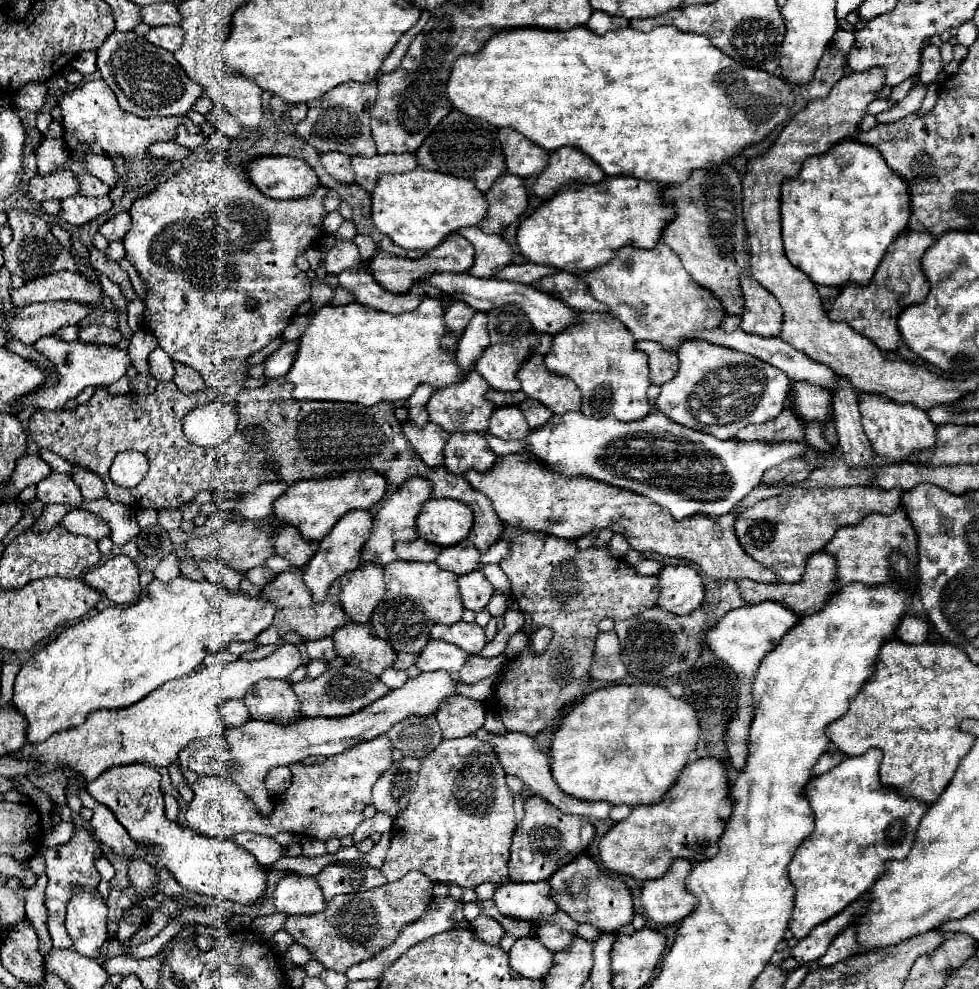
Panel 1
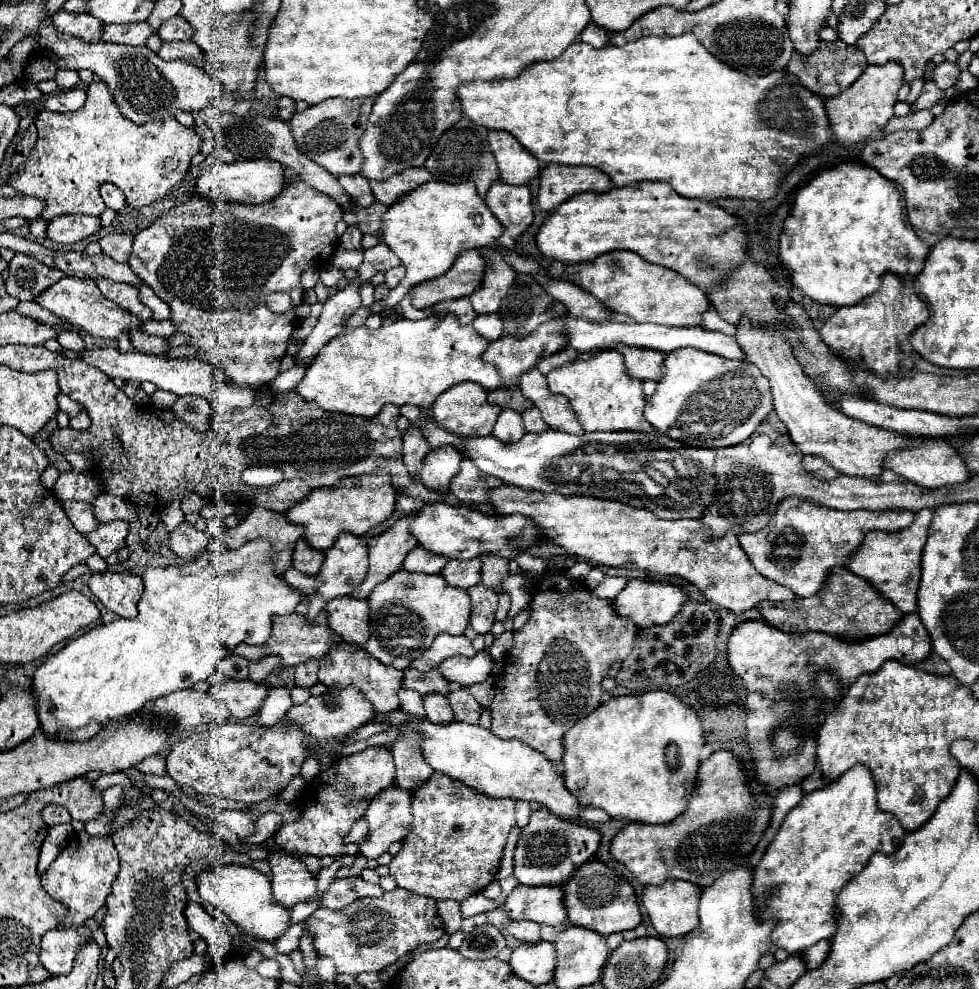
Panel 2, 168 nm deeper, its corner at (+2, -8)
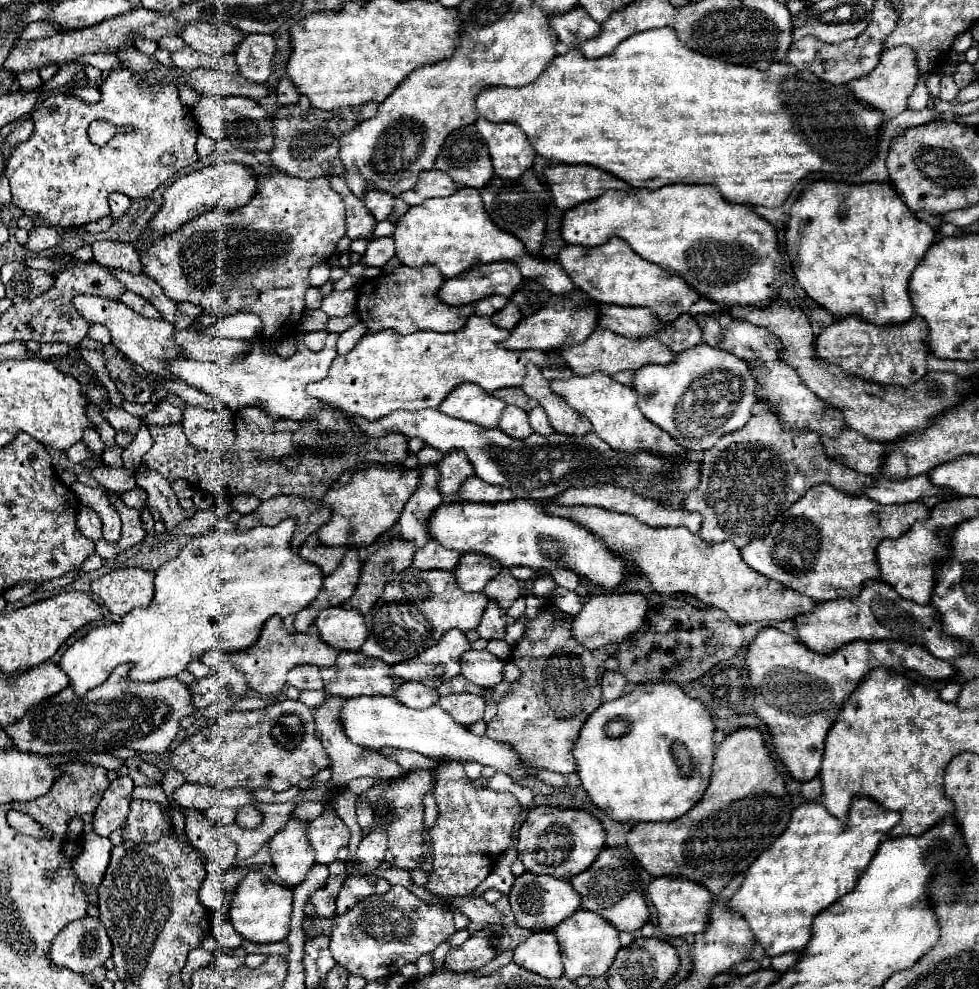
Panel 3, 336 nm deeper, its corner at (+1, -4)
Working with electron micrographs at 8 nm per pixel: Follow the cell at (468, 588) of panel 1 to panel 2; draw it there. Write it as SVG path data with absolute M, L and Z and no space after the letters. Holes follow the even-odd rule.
M482 584L474 586L474 590L468 590L468 594L472 598L470 626L478 634L488 634L492 624L494 624L494 612L496 612L496 606L498 606L498 594L494 594L494 590L488 590Z

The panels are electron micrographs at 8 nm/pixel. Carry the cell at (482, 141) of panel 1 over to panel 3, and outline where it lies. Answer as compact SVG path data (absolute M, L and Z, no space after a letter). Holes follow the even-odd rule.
M475 124L447 136L435 160L435 168L447 172L455 184L471 188L483 188L495 176L487 144L479 138Z

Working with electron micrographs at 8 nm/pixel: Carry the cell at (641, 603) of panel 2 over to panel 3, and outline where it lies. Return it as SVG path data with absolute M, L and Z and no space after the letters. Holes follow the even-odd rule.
M607 592L593 596L587 602L587 606L583 606L583 610L575 616L573 636L591 650L609 646L613 642L621 642L643 626L649 608L651 604L643 592Z

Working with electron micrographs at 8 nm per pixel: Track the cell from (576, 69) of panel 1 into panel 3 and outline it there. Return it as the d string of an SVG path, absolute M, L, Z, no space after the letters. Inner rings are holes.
M655 28L655 30L645 30L639 34L629 36L623 40L613 54L603 56L603 58L585 58L581 50L573 48L563 56L555 56L553 62L547 66L547 70L531 84L521 86L521 88L509 88L509 86L489 86L481 90L475 98L475 106L479 116L483 116L489 122L511 122L517 124L529 138L531 146L535 152L551 162L563 162L563 164L591 164L601 170L609 170L617 178L625 180L627 184L635 188L661 188L665 184L705 184L705 186L715 186L721 196L727 202L733 204L749 204L749 206L765 206L765 208L777 208L781 206L795 184L805 178L809 172L845 172L853 174L861 168L867 166L873 158L875 150L875 138L877 138L877 128L883 124L883 116L873 110L865 108L859 100L849 94L845 86L831 86L819 78L815 78L811 72L801 72L795 70L791 64L771 64L767 72L747 68L747 66L737 66L737 64L727 64L721 60L715 60L711 56L699 54L685 46L679 36L675 34L673 28Z

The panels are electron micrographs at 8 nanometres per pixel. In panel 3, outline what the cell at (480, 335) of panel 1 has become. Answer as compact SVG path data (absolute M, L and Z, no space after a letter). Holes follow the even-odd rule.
M507 304L503 310L499 310L497 314L491 316L491 322L493 322L497 328L503 328L503 330L513 330L519 320L521 320L521 314L519 314L519 310L515 310L515 306L511 306L511 304Z

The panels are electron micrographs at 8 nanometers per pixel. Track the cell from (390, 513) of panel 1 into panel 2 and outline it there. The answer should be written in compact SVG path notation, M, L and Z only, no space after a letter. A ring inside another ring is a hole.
M404 516L394 524L394 528L388 528L384 534L368 540L368 558L370 568L366 580L350 594L352 598L368 598L376 584L384 582L388 574L394 574L402 570L402 562L406 554L418 546L414 536L408 532L412 516Z

